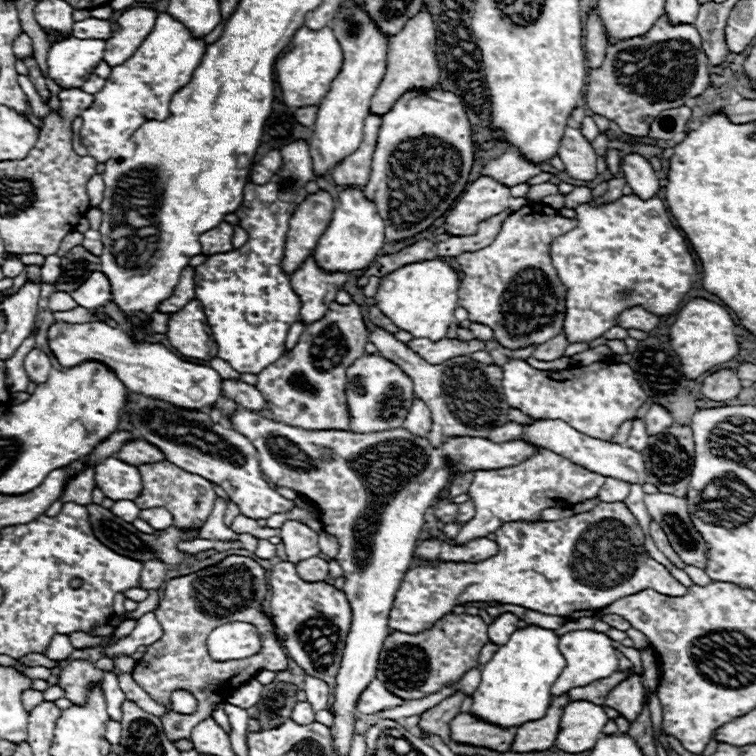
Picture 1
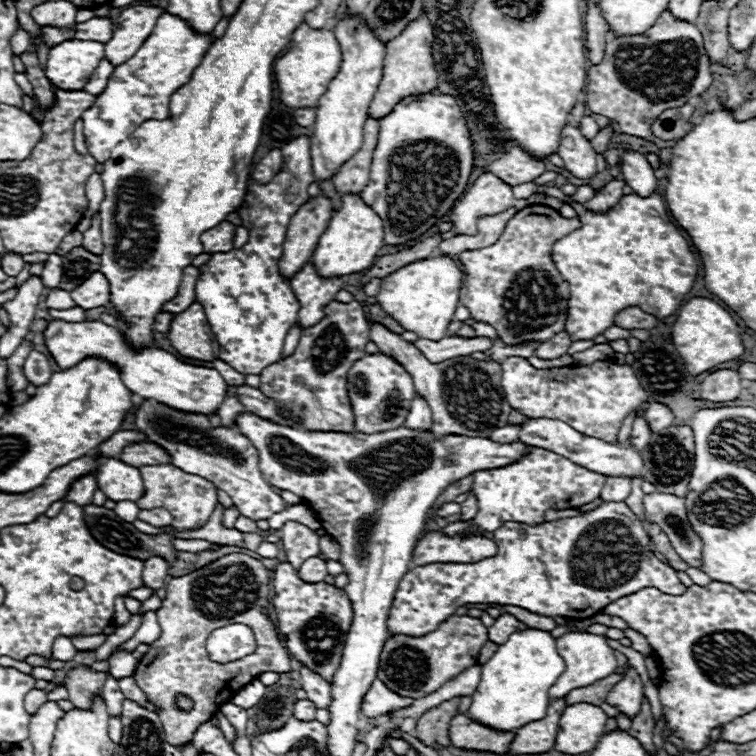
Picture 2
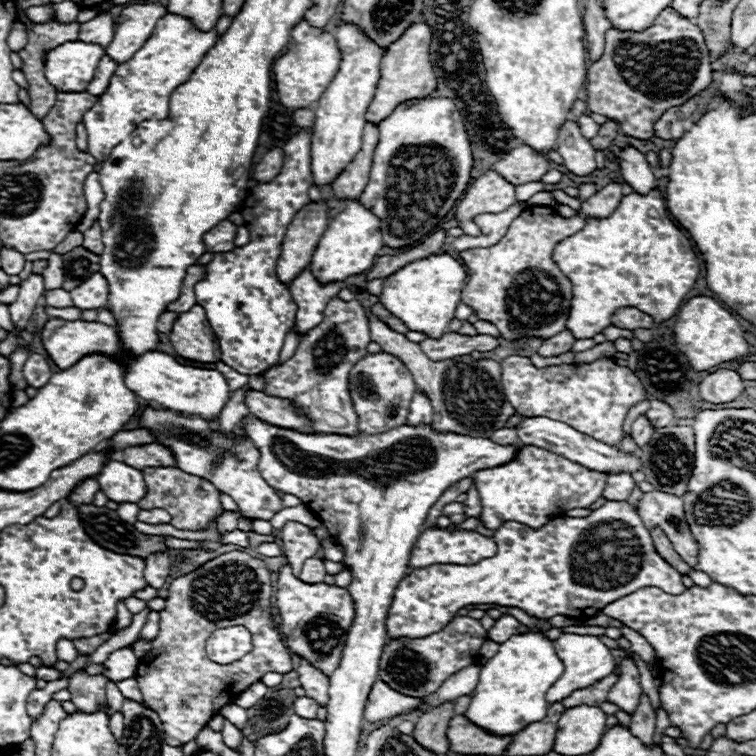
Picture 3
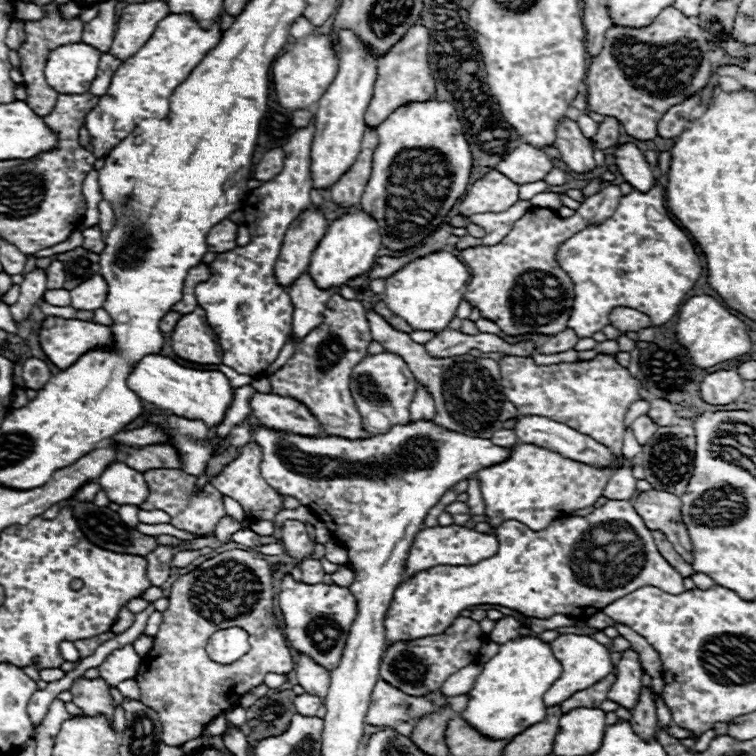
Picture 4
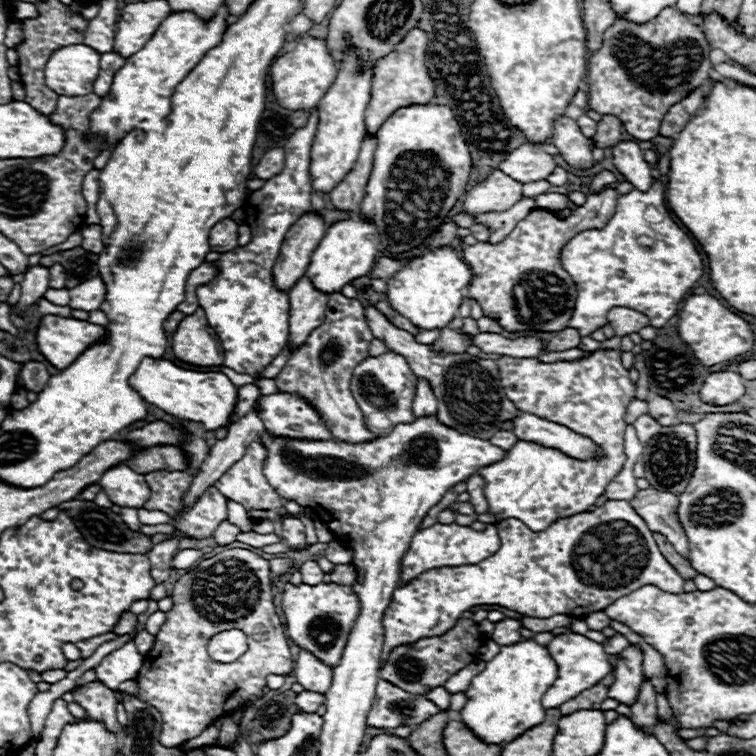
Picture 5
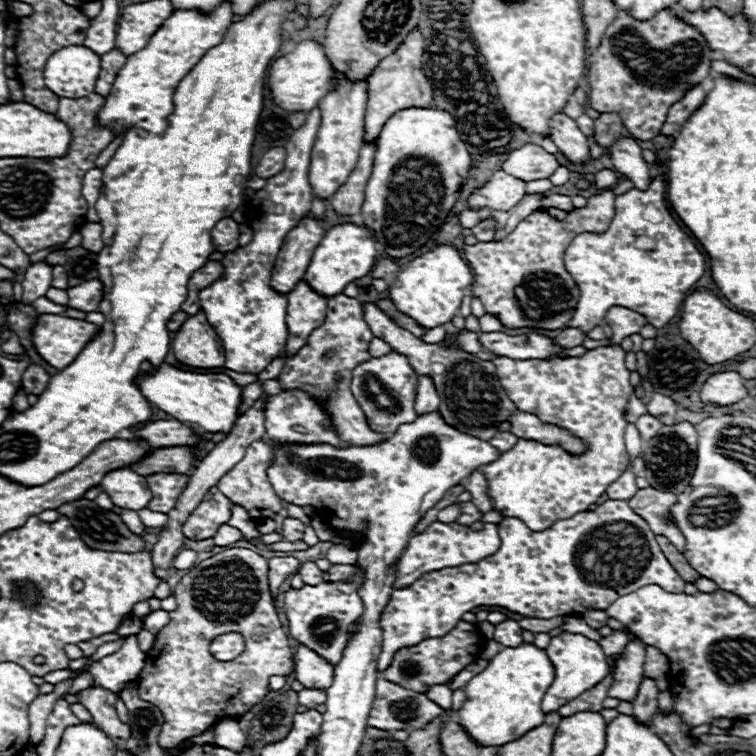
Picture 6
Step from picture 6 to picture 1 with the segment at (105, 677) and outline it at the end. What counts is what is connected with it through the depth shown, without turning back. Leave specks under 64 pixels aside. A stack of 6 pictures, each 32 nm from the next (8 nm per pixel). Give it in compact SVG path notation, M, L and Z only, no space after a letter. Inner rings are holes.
M114 656L114 674L132 674L136 668L136 660L130 656Z

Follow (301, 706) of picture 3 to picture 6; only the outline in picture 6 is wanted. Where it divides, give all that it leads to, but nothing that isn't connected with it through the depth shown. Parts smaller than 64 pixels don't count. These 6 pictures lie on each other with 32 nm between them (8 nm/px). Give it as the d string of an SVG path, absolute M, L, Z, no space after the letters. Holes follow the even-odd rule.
M304 688L298 692L298 700L302 706L318 706L326 702L326 690L316 690L316 688Z

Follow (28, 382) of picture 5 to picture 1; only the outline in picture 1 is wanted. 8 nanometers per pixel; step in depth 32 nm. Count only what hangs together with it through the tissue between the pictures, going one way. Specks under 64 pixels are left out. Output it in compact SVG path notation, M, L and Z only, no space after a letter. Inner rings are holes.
M36 348L30 350L28 356L24 358L24 372L26 372L26 376L28 376L34 384L46 382L48 376L50 376L50 370L52 370L50 358L48 358L44 352L36 350Z

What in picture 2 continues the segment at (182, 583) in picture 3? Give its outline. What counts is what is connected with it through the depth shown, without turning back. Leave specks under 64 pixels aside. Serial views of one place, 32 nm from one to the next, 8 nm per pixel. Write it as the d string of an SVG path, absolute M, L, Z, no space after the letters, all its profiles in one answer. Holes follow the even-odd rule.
M240 552L226 554L226 556L206 564L204 568L200 568L196 572L190 572L190 574L180 576L180 578L172 578L168 582L166 598L162 600L162 608L156 610L158 620L160 620L160 630L162 630L160 638L150 644L150 650L138 662L133 676L149 701L160 708L160 720L164 724L166 742L170 742L172 746L182 746L182 744L190 742L194 732L202 726L202 722L208 722L222 704L230 702L230 698L234 698L238 690L252 684L260 674L264 674L264 672L282 674L282 672L292 670L290 654L288 654L284 642L280 640L272 618L268 616L268 604L270 604L268 596L270 596L270 574L268 574L268 570L264 568L264 564L260 560L256 560L248 554L240 554ZM228 624L250 626L254 632L254 638L256 638L256 650L250 656L240 658L238 662L218 664L218 662L212 662L206 654L206 638L210 636L212 630L228 626ZM178 694L188 696L192 700L192 710L184 712L176 706Z

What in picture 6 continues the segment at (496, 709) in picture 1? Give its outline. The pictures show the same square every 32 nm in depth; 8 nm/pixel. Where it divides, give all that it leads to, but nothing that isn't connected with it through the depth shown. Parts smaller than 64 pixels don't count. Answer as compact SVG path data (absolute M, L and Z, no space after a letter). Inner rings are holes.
M522 644L518 648L502 648L486 666L484 672L474 676L466 684L466 702L458 710L458 724L466 730L466 734L480 746L504 746L514 742L526 734L526 730L534 730L544 722L544 714L540 708L544 692L550 688L554 680L554 666L548 660L546 652L536 648L534 644Z

